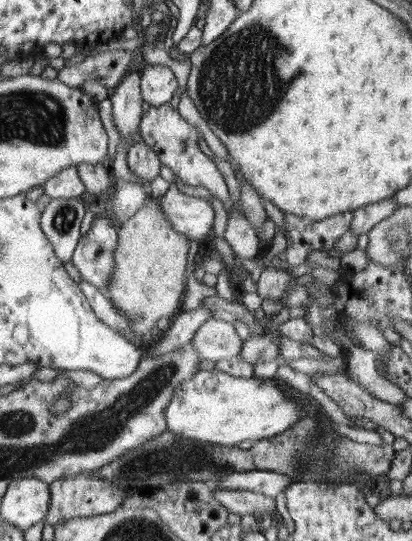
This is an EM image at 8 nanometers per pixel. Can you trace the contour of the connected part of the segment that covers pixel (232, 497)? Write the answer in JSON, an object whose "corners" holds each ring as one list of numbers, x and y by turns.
{"corners":[[211,486,211,492,217,500,223,504,229,512,237,515,271,515,279,523,280,514,275,505,275,498,251,490,217,489]]}

